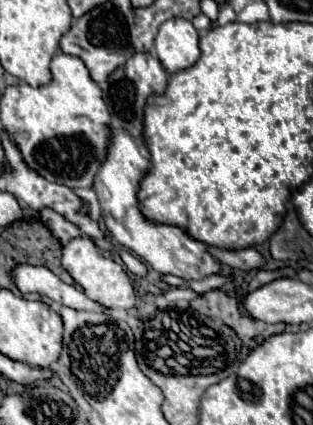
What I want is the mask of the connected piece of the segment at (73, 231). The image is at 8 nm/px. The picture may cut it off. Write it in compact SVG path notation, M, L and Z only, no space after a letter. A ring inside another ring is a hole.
M49 207L41 209L41 223L59 239L61 245L67 245L71 239L77 239L77 237L87 237L75 223L67 221L63 215L59 215Z

